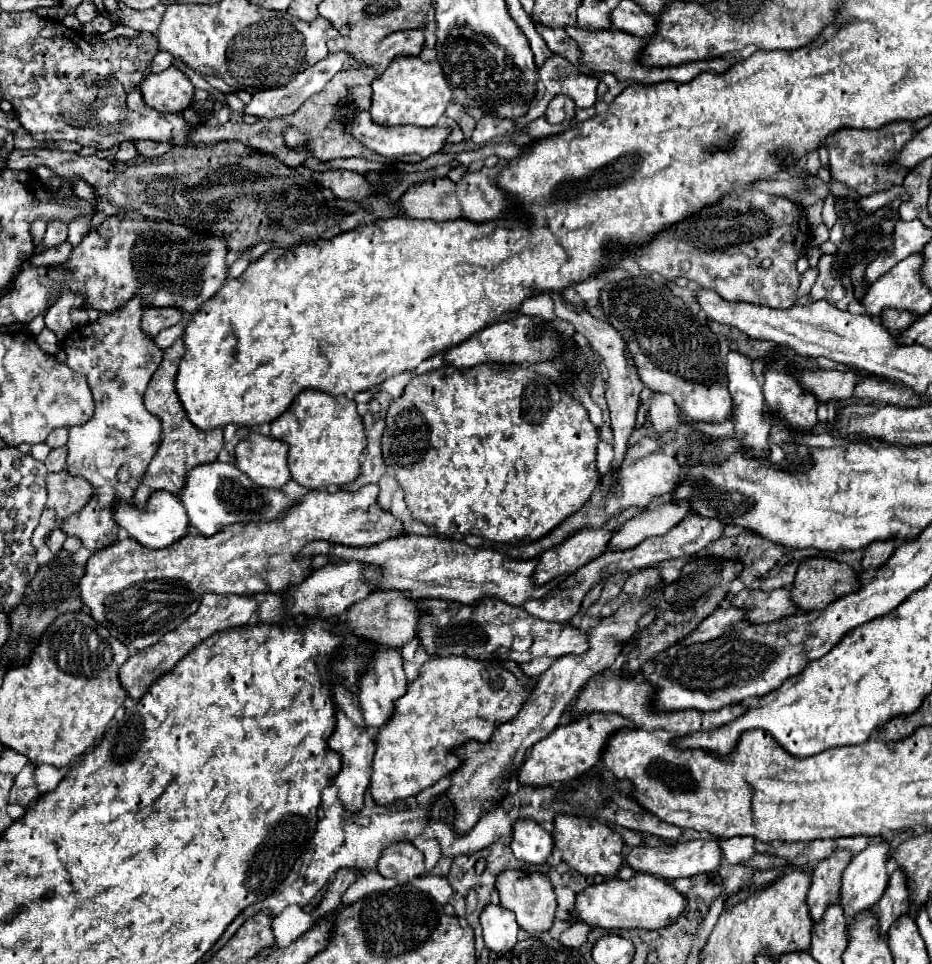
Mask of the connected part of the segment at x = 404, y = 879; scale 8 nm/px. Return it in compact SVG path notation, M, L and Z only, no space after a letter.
M411 842L391 844L383 850L377 870L381 876L397 880L397 884L407 884L425 874L423 854Z

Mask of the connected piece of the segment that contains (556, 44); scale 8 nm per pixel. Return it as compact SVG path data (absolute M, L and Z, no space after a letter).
M537 24L535 28L537 28L537 32L541 34L541 38L547 42L547 46L549 46L551 52L557 52L557 54L565 56L565 58L571 60L575 66L579 66L579 64L577 64L577 60L579 60L579 50L577 50L575 42L569 40L569 36L563 32L563 28L547 28L547 26L541 26L541 24Z

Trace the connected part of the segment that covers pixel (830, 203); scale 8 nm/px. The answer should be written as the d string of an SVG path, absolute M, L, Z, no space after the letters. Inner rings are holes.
M829 194L825 198L825 206L823 206L823 222L831 228L835 224L835 218L837 218L837 214L835 214L835 196Z

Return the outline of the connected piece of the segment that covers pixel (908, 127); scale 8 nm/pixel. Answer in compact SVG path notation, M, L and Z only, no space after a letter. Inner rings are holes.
M911 122L887 124L879 130L845 128L841 132L835 132L825 140L825 146L829 150L829 168L833 180L843 182L861 196L869 196L877 190L885 190L891 188L893 184L901 184L907 172L891 166L891 160L899 154L901 146L913 138L913 134L915 128Z

